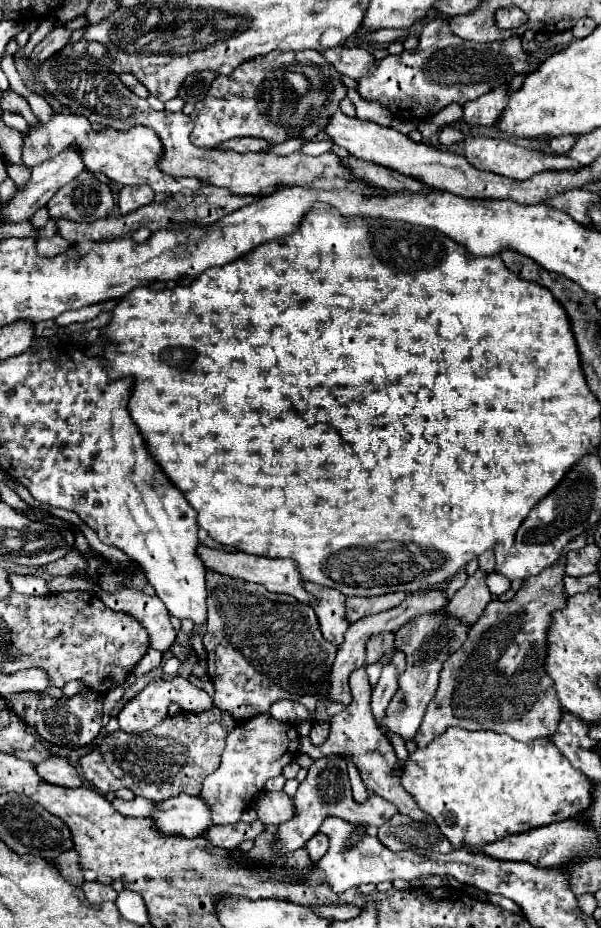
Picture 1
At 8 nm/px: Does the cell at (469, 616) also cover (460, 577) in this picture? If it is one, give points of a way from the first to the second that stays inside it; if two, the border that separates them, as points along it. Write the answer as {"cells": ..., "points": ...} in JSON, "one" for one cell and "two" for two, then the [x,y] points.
{"cells":"two","points":[[447,601],[451,600],[465,586],[469,576]]}

